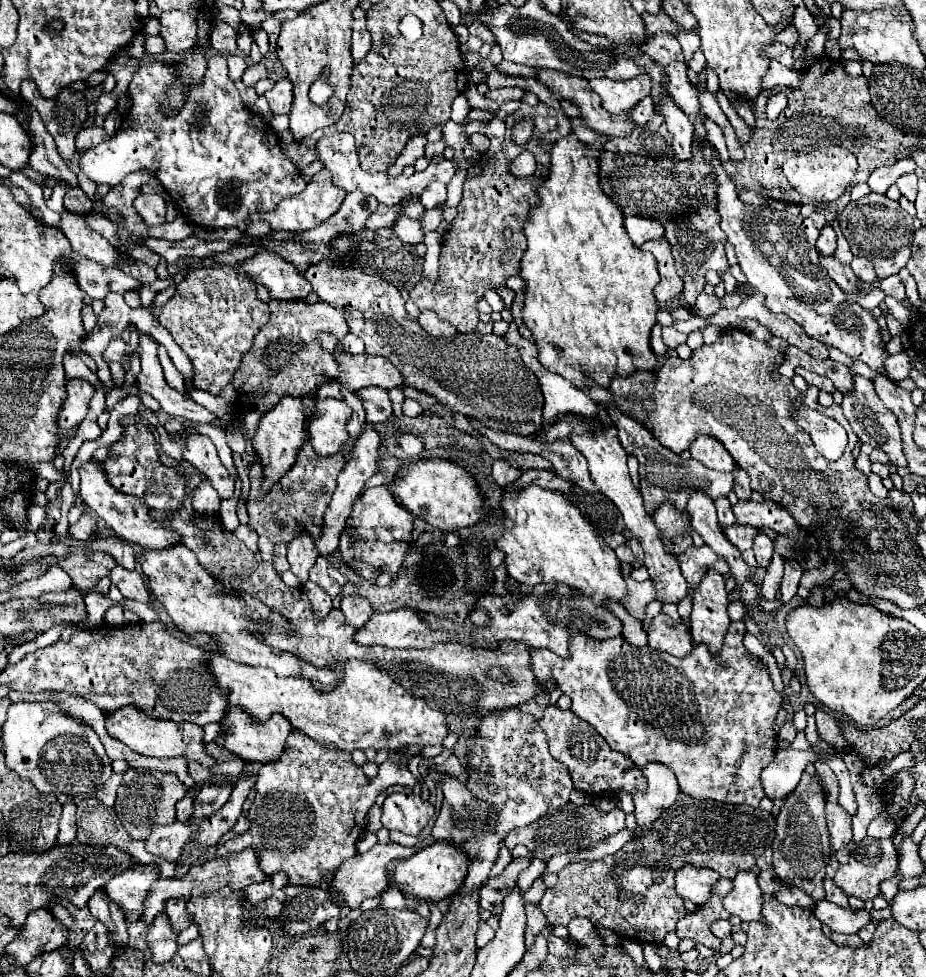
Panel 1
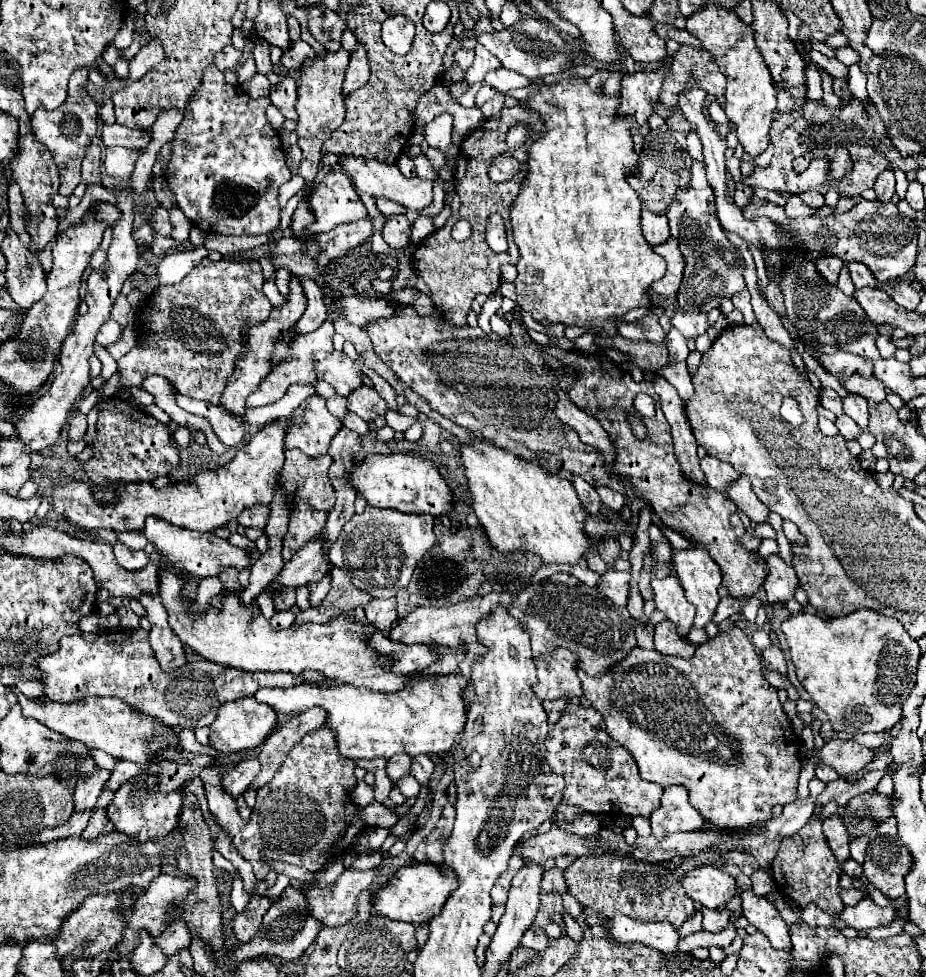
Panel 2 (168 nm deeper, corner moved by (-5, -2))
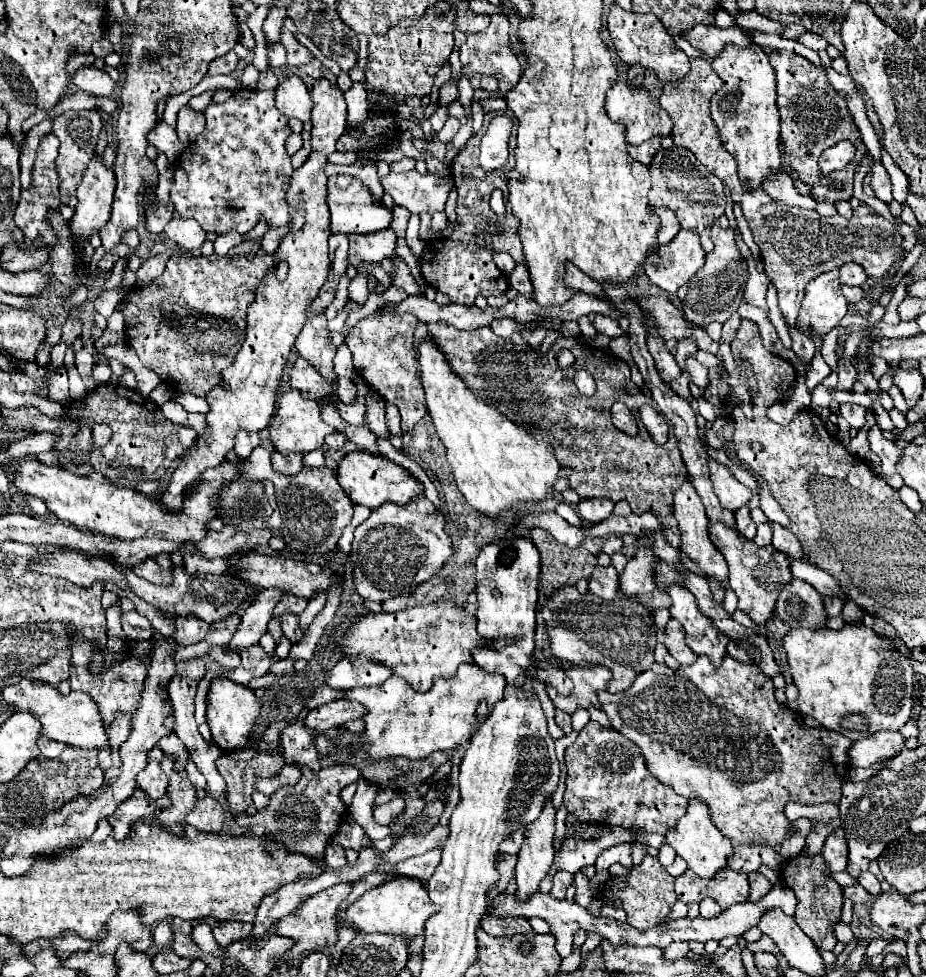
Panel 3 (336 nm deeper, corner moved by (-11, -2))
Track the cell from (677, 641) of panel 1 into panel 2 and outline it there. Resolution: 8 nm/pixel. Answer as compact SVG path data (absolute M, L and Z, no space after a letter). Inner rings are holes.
M668 620L656 624L654 646L662 654L682 656L682 658L692 658L692 654L696 650L686 638L680 638L680 634L676 634L676 626L672 626L672 622L668 622Z

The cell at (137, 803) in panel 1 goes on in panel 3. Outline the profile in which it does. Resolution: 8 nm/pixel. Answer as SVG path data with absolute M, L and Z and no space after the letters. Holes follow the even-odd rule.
M134 790L134 794L130 798L126 798L112 816L108 816L108 822L112 826L114 838L122 840L130 834L130 828L136 820L140 818L148 818L156 812L156 808L166 808L170 806L170 800L166 796L162 796L160 800L150 800L142 790Z

